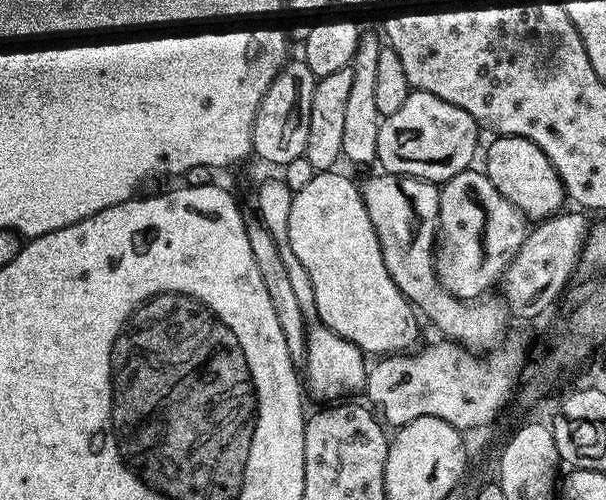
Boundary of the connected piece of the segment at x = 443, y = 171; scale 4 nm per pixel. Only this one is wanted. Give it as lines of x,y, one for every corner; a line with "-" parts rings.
411,89
404,105
392,116
379,121
380,136
376,136
377,165
385,173
412,176
435,184
447,182
452,176
471,169
478,150
478,121
464,108
440,100
427,90

